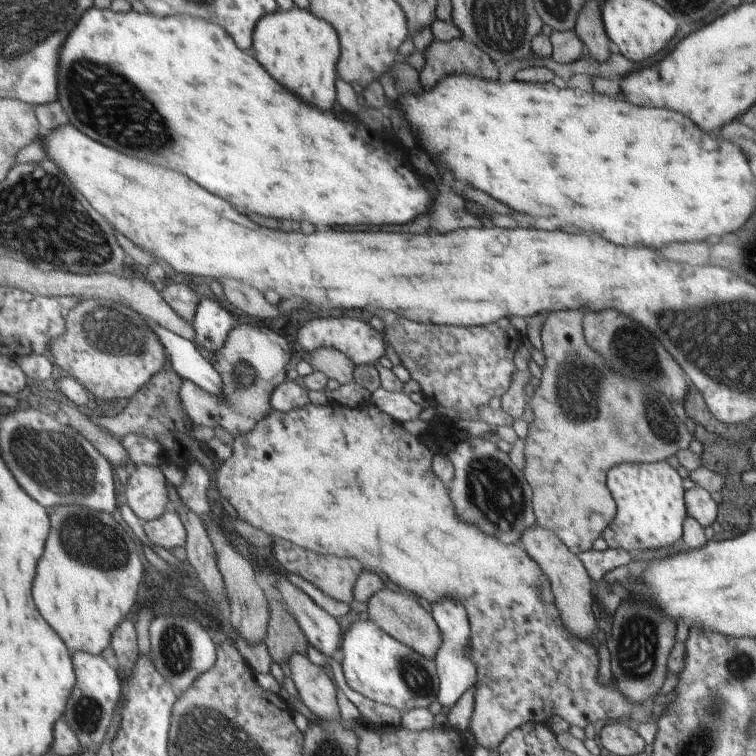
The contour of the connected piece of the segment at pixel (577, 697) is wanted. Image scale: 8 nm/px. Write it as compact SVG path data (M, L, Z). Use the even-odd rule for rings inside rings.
M329 402L325 406L318 406L308 403L304 408L297 408L289 413L275 411L262 419L257 427L246 434L239 434L235 437L232 444L232 456L228 460L220 462L220 468L215 475L215 483L219 493L227 499L237 512L237 517L247 525L251 525L259 531L263 531L273 540L284 539L285 541L294 543L297 547L308 549L319 555L334 555L335 557L352 557L359 562L363 562L363 566L367 571L385 572L387 578L393 584L400 586L401 591L405 594L413 596L421 596L427 602L439 600L443 596L455 596L465 612L467 612L467 620L471 624L471 648L468 651L468 657L474 662L476 667L476 684L474 685L474 708L472 718L469 722L469 728L473 737L480 746L487 749L497 750L497 746L503 741L503 738L509 736L519 726L527 723L543 723L546 722L552 715L559 716L570 726L577 726L583 729L585 725L591 724L599 726L601 720L607 718L617 718L626 716L633 720L645 722L649 719L655 720L660 716L665 705L654 706L652 700L646 701L643 705L629 703L626 696L621 691L617 691L614 686L614 681L607 687L603 687L598 678L598 656L592 646L587 642L579 641L571 637L562 626L558 618L558 611L554 608L552 602L552 593L550 585L529 555L522 548L521 543L515 545L507 545L506 543L498 542L498 539L487 537L479 530L475 530L475 526L470 526L459 522L459 518L455 518L454 507L451 505L446 486L431 473L430 464L433 456L428 450L424 442L409 435L405 432L400 424L395 423L388 415L378 412L376 407L373 407L369 402L363 406L350 408L340 406Z

